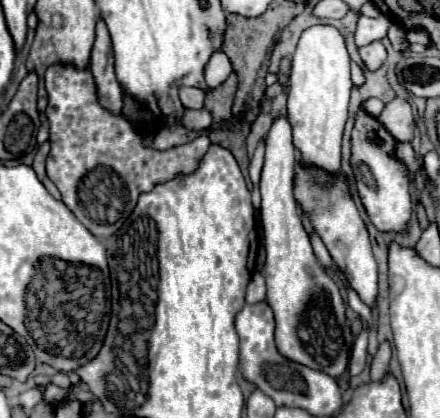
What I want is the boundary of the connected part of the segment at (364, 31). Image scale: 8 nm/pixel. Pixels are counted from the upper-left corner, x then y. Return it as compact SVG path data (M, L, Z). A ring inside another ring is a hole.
M360 16L358 28L356 28L356 34L354 34L356 46L360 48L360 46L366 46L374 40L382 40L388 32L388 26L390 26L390 20L386 16L380 16L380 18Z

